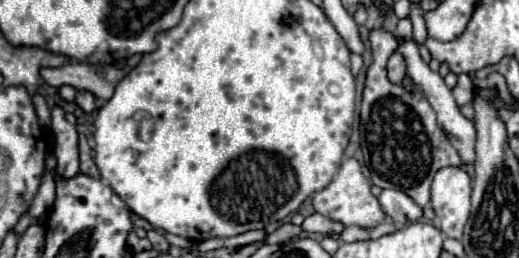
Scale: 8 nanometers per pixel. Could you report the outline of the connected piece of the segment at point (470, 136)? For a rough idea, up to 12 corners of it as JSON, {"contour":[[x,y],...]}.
{"contour":[[399,41],[407,79],[437,113],[463,163],[475,159],[477,131],[465,119],[415,41]]}

